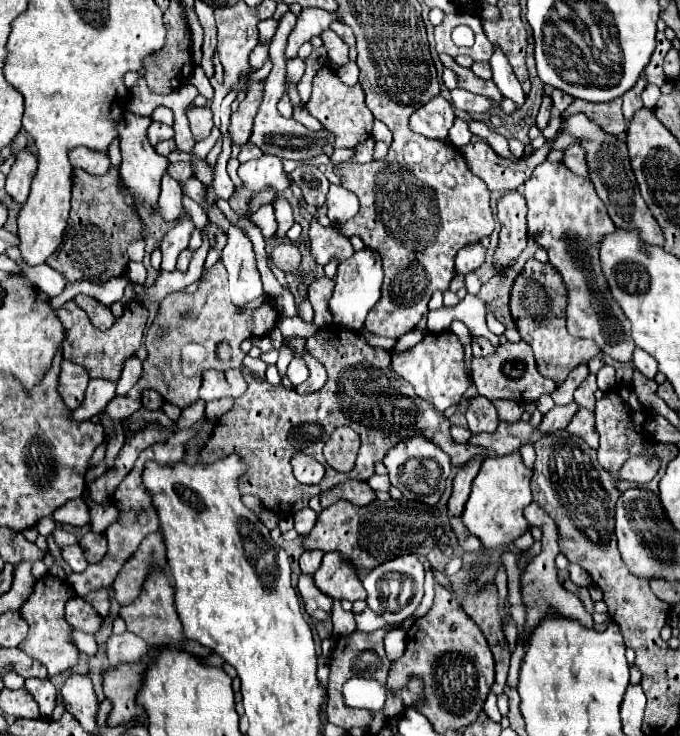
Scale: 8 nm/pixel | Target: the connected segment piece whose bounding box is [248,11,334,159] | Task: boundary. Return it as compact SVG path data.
M288 11L280 23L278 23L278 31L270 43L269 57L274 61L274 69L272 73L264 79L264 101L258 109L258 115L254 119L254 127L252 127L252 135L250 135L250 143L254 143L262 153L266 155L276 155L280 159L308 159L308 157L316 157L322 151L324 143L334 143L334 135L328 133L328 131L308 131L302 123L294 121L294 119L286 119L278 113L276 109L277 102L284 94L284 67L286 67L286 57L284 57L284 51L286 51L286 41L288 41L288 35L290 31L294 29L296 25L296 15L292 11Z

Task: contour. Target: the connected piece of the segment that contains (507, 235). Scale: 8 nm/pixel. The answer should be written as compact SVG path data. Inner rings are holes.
M520 193L504 195L498 201L498 219L500 219L500 243L496 247L494 261L498 265L496 273L504 273L504 265L522 253L528 239L526 229L526 201Z

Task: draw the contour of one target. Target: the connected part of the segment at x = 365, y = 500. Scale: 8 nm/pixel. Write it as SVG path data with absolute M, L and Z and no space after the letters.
M346 481L342 485L336 485L332 487L330 491L322 493L320 495L320 503L322 507L330 507L332 505L332 499L338 501L338 499L348 499L352 501L354 505L368 505L372 503L376 497L372 493L372 489L368 487L368 483L362 483L362 481Z

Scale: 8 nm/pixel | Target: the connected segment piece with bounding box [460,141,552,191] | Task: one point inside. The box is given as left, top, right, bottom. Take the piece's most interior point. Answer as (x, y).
(500, 174)

